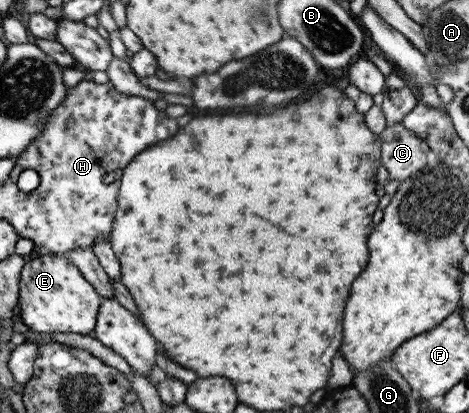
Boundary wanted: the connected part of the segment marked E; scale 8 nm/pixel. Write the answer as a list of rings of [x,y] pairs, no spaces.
[[[35,255],[22,269],[16,319],[39,334],[76,333],[88,335],[95,329],[101,295],[68,259],[55,255]]]

